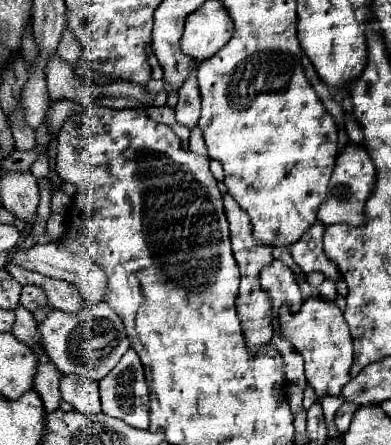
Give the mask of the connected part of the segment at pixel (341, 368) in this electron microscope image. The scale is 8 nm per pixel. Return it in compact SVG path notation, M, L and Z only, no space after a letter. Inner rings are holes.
M310 298L302 304L298 314L290 314L284 306L280 308L280 334L302 354L306 362L308 384L316 392L320 402L324 396L340 396L344 384L350 380L350 366L354 362L354 340L350 336L348 324L342 316L342 310L334 302L324 302L320 298Z

